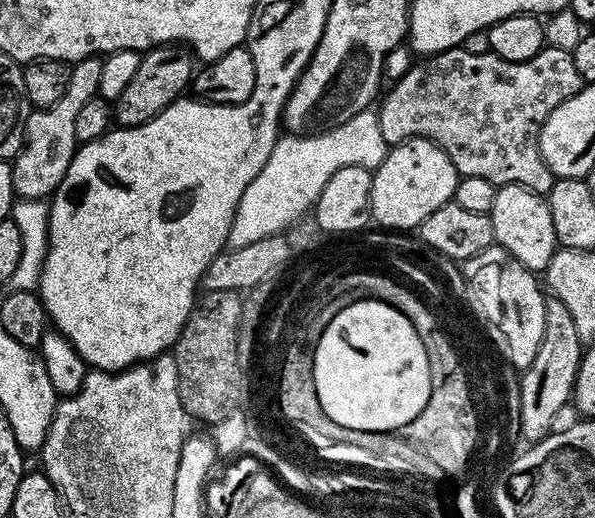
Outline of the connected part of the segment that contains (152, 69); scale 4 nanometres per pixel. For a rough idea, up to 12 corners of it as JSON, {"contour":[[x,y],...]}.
{"contour":[[179,44],[147,50],[114,103],[138,127],[181,100],[194,76]]}

